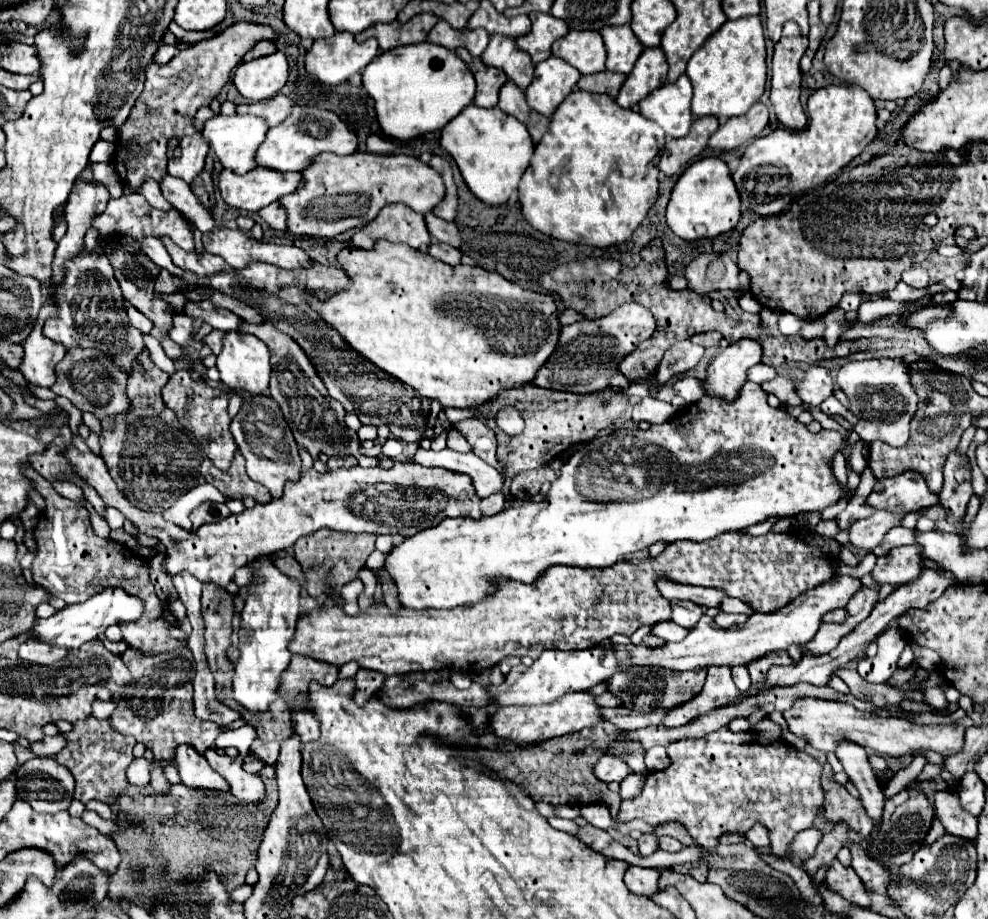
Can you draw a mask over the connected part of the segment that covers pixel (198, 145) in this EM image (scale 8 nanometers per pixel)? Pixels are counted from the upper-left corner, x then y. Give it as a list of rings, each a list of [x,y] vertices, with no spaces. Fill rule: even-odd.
[[[201,134],[183,136],[179,142],[179,150],[181,154],[177,158],[169,158],[169,174],[175,178],[183,178],[187,184],[191,184],[195,176],[203,170],[209,144]]]

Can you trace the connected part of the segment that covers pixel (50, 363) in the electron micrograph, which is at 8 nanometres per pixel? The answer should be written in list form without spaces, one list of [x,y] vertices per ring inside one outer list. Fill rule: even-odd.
[[[47,290],[45,302],[41,306],[41,312],[37,316],[37,322],[31,330],[31,334],[23,340],[23,360],[21,360],[21,374],[27,382],[35,386],[51,386],[55,382],[55,364],[65,356],[65,346],[59,346],[59,342],[51,342],[49,338],[43,338],[43,322],[59,312],[59,306],[55,306],[51,290]]]

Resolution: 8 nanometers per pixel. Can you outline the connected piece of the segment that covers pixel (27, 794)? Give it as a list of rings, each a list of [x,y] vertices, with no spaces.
[[[31,758],[17,770],[17,792],[19,798],[29,802],[33,806],[33,800],[73,800],[71,790],[75,780],[71,778],[71,772],[57,764],[53,758]]]

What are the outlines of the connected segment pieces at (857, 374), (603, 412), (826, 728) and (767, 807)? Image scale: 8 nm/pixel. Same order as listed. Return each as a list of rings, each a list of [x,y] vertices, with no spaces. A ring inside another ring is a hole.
[[[899,358],[847,362],[837,374],[837,384],[851,402],[849,410],[859,420],[853,430],[863,442],[869,444],[873,440],[883,440],[891,446],[903,446],[909,440],[909,422],[917,410],[917,394],[909,382],[907,364]]]
[[[523,386],[515,390],[507,390],[499,394],[489,406],[479,408],[477,412],[483,412],[487,416],[485,424],[495,430],[497,434],[497,460],[503,464],[509,478],[513,478],[519,472],[533,470],[539,466],[549,464],[557,454],[567,452],[573,444],[589,442],[591,438],[599,436],[605,428],[613,426],[615,420],[629,408],[629,398],[617,390],[599,390],[591,394],[573,394],[573,392],[561,392],[551,388],[539,388],[539,386]],[[503,406],[515,406],[521,418],[525,420],[525,430],[517,436],[505,434],[495,424],[495,416]]]
[[[799,698],[795,704],[783,712],[789,730],[797,736],[805,736],[809,744],[823,752],[835,752],[835,746],[843,742],[843,738],[873,750],[879,756],[897,758],[903,754],[911,754],[913,750],[933,750],[941,756],[953,756],[963,750],[965,744],[965,726],[961,724],[939,724],[939,726],[917,726],[913,722],[901,720],[901,718],[881,718],[869,712],[859,712],[851,704],[843,702],[831,702],[821,698]],[[949,736],[957,736],[957,750],[951,750]]]
[[[723,726],[701,738],[683,738],[667,746],[667,756],[671,764],[665,770],[649,772],[643,792],[635,800],[621,802],[615,820],[641,818],[651,826],[675,820],[705,848],[717,846],[723,834],[745,834],[755,822],[761,822],[771,832],[773,854],[787,856],[795,834],[811,828],[823,808],[819,782],[823,766],[785,742],[759,744],[753,730],[733,732]]]

